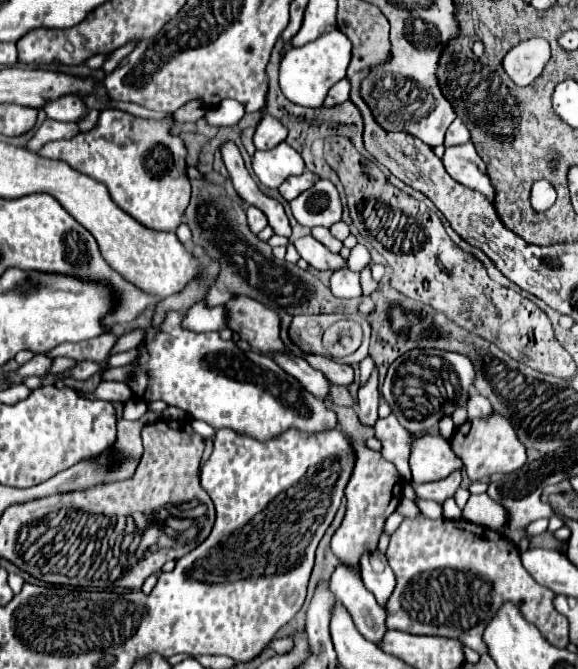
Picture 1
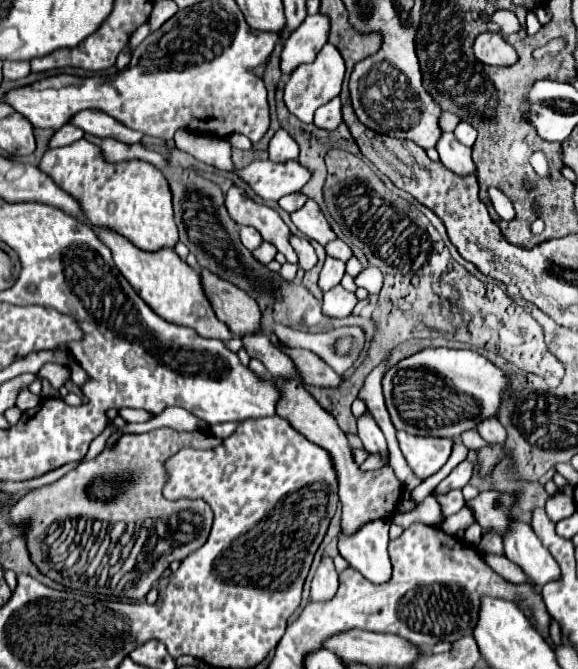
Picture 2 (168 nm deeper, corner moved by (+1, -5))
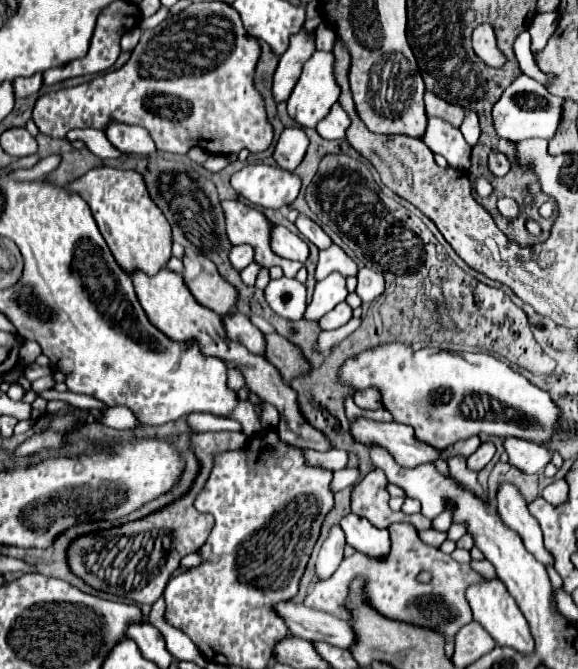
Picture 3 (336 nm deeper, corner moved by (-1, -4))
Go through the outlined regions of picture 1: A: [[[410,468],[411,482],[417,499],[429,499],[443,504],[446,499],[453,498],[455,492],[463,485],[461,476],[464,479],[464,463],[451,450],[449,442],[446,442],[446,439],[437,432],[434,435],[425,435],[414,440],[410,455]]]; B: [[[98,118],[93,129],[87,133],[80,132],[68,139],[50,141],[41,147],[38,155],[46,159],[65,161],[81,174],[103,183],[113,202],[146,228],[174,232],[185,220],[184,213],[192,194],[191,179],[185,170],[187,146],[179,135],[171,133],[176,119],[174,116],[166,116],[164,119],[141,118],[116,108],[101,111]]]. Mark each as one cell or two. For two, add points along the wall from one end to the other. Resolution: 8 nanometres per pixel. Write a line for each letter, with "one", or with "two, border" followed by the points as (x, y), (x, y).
A: two, border (463, 471), (455, 470), (444, 478), (413, 484)
B: one

